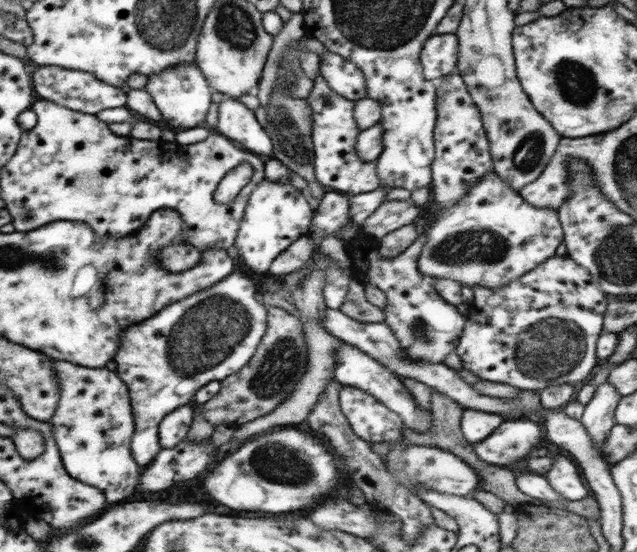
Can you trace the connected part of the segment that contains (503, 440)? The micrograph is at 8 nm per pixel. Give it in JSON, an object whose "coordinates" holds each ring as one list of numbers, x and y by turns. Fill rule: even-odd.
{"coordinates":[[504,420,484,441,472,445,472,450,484,463,500,467,525,460,542,438,540,424,530,420]]}

